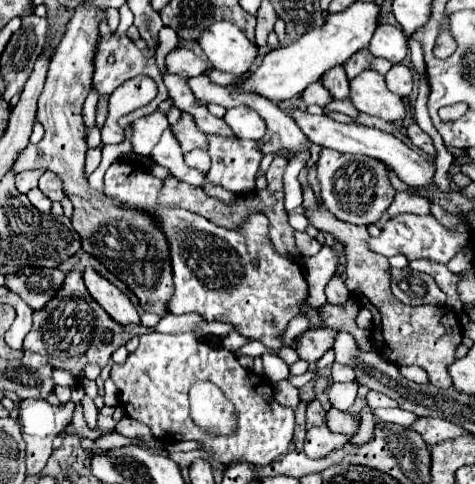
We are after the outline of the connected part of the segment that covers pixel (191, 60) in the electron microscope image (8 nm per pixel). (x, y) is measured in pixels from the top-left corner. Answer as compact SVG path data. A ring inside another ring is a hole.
M174 49L166 55L166 69L180 77L196 77L206 73L206 63L190 49Z

